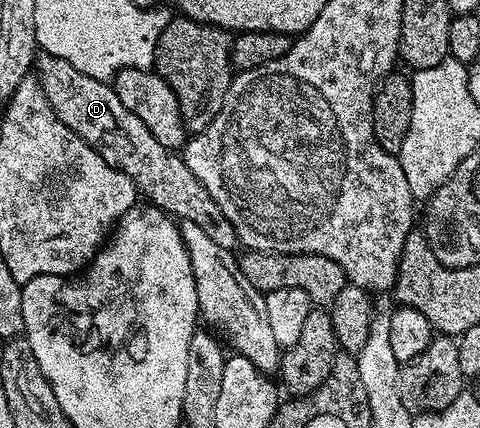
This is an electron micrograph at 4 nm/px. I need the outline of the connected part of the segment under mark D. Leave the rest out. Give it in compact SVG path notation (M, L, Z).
M44 52L37 54L36 76L44 95L48 95L48 103L52 103L52 111L58 113L60 123L76 131L76 135L80 135L80 139L84 139L84 143L88 143L110 166L128 175L149 204L163 209L179 222L196 223L217 246L233 251L239 248L236 227L232 227L228 215L216 207L216 199L208 195L208 187L192 175L185 156L161 145L152 136L152 131L120 103L120 95L116 95L113 84L92 79L92 75L76 71L72 63L64 63L64 59L56 59L56 55Z

